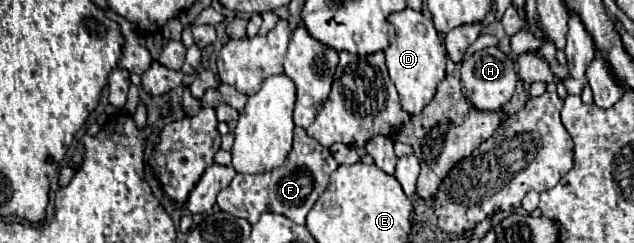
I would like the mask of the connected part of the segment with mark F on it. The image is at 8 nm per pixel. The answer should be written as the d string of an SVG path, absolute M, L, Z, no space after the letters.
M302 127L294 129L294 145L288 153L284 165L256 175L238 173L232 183L218 193L218 207L234 217L242 217L248 223L256 223L260 213L272 211L286 215L294 223L304 223L308 211L314 207L320 193L326 189L330 173L338 169L338 163L330 155L326 147L322 147L316 139L310 139Z

